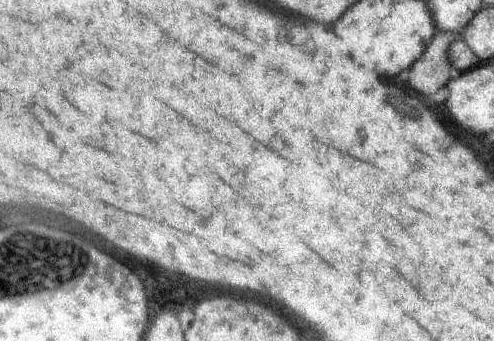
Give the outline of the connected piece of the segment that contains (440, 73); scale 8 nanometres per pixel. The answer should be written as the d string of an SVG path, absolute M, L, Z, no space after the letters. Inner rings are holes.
M439 32L426 53L409 70L407 85L431 99L449 81L459 79L461 72L449 59L449 47L461 39L461 33Z

